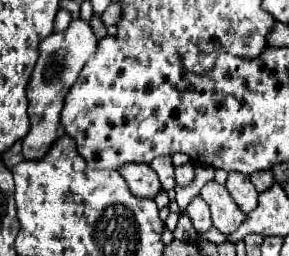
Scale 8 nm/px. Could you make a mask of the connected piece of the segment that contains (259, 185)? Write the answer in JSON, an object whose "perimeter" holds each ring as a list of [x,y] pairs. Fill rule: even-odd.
{"perimeter":[[[265,170],[265,172],[255,172],[255,174],[251,174],[249,178],[251,178],[251,182],[253,182],[253,186],[255,186],[257,192],[265,192],[265,190],[269,190],[271,184],[273,184],[273,174],[267,172],[267,170]]]}

